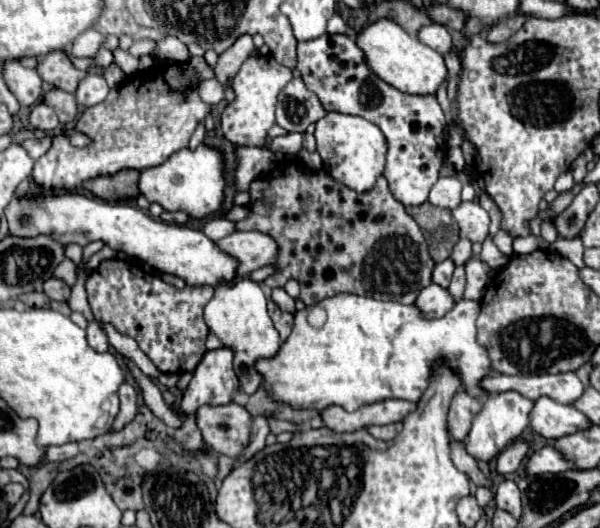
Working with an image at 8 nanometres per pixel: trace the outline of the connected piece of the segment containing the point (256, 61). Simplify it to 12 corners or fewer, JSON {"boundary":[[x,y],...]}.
{"boundary":[[254,48],[222,112],[234,146],[266,146],[290,68]]}

